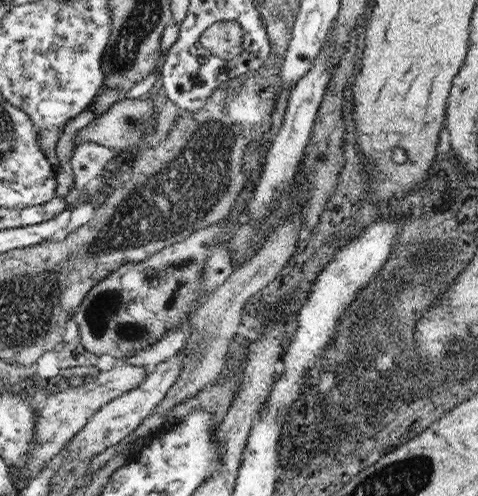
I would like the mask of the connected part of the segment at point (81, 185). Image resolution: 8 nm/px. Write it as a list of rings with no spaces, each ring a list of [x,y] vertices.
[[[85,142],[74,150],[70,167],[74,173],[74,186],[66,197],[68,204],[74,204],[95,183],[106,163],[114,159],[117,149],[110,149],[96,143]]]

